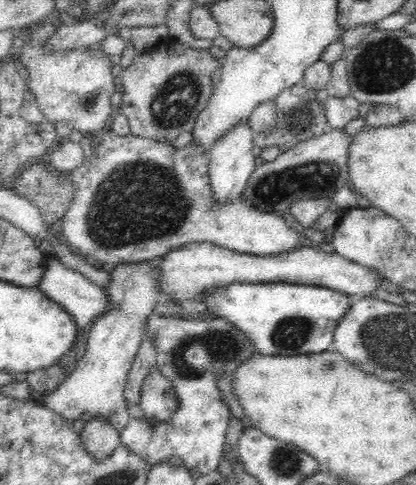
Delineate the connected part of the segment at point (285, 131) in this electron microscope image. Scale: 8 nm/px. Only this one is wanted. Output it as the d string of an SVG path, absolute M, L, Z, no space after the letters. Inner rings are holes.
M302 83L284 88L284 91L276 96L275 104L276 127L272 131L265 132L264 135L253 135L253 144L260 148L278 147L282 151L288 151L289 148L296 147L298 143L332 131L326 122L324 102L320 102L316 91L304 87Z

